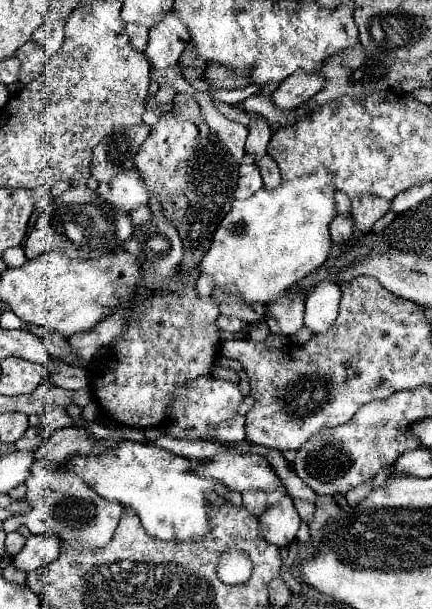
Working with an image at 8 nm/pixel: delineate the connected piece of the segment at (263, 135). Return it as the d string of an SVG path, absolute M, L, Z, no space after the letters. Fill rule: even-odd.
M254 116L250 126L248 126L246 152L252 154L254 158L262 158L266 154L266 146L268 146L270 136L272 136L272 130L266 124L266 120L260 116Z

